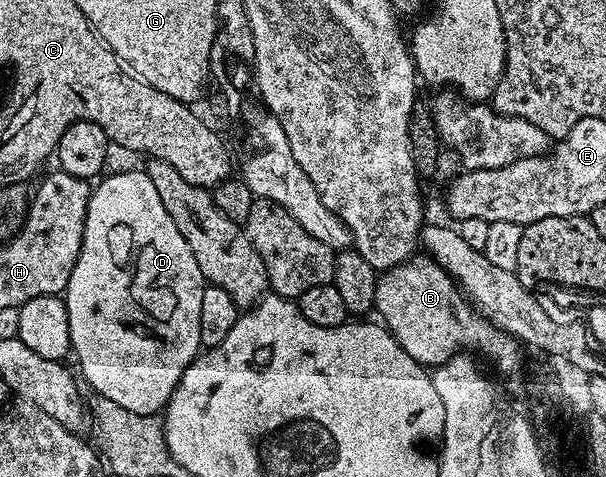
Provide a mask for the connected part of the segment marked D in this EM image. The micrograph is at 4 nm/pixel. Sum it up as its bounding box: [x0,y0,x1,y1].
[63,170,207,416]

